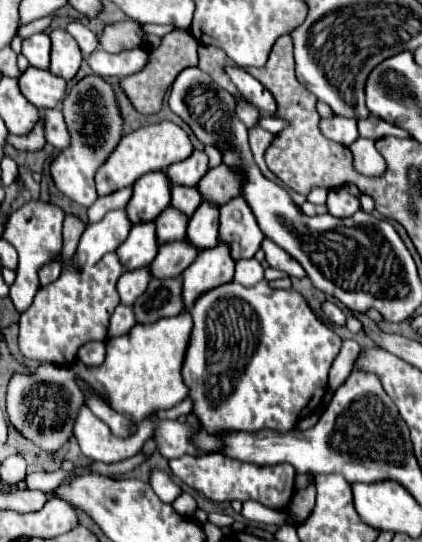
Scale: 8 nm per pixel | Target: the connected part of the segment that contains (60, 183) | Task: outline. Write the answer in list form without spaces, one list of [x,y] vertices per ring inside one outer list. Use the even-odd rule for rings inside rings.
[[[96,74],[84,76],[82,80],[72,84],[70,92],[62,98],[62,114],[70,132],[70,144],[52,160],[50,176],[54,180],[54,186],[62,194],[88,208],[98,198],[94,188],[96,170],[108,160],[108,154],[112,154],[112,150],[116,150],[116,146],[120,144],[124,136],[124,118],[118,108],[114,88]],[[72,92],[78,92],[78,96],[72,96]]]

